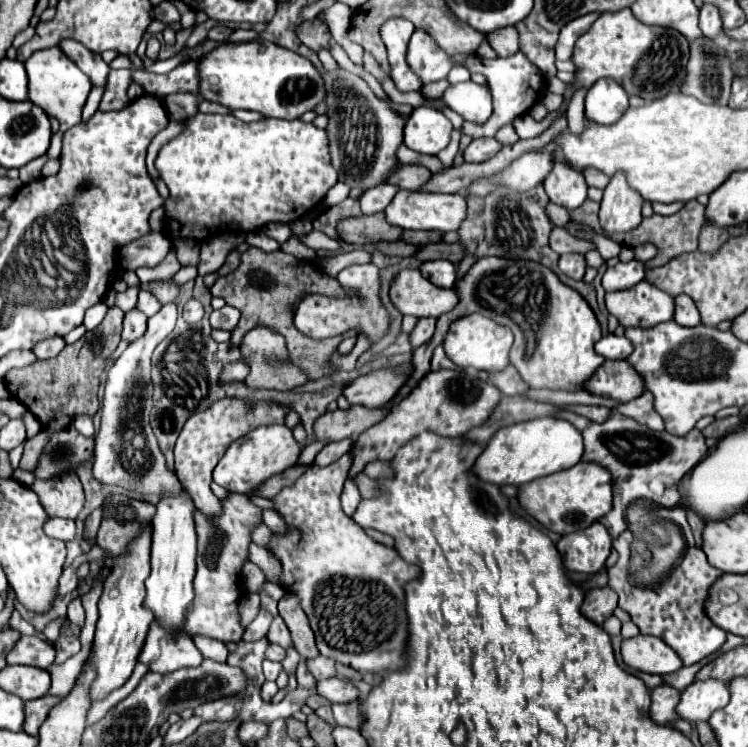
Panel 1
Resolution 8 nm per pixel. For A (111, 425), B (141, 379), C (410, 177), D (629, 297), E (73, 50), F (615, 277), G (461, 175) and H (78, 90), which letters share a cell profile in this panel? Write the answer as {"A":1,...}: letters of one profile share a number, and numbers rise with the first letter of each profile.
{"A":1,"B":1,"C":2,"D":3,"E":4,"F":5,"G":6,"H":7}

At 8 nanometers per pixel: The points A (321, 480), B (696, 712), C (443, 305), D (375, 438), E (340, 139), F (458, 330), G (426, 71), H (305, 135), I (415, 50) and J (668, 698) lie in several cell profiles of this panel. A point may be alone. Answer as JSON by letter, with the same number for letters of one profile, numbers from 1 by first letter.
{"A":1,"B":2,"C":3,"D":4,"E":5,"F":6,"G":7,"H":8,"I":7,"J":9}

